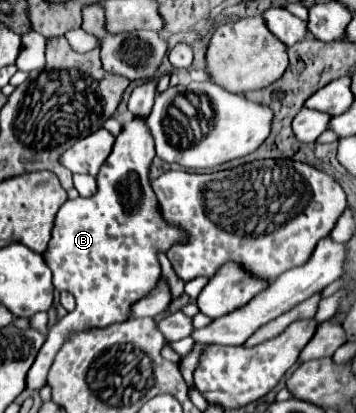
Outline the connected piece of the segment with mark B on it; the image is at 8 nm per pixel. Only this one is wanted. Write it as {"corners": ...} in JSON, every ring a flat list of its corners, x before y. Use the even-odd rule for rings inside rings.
{"corners":[[132,119,130,123,124,125,124,131,116,137,114,149,106,163,102,165,96,181,98,181,98,191,96,195,84,199,68,199,60,211,56,213,54,227,52,227,52,239,48,243,48,249,44,251,44,261,50,267,54,275,54,287,56,291,68,291,76,299,76,309,68,313,64,319,60,319,54,327,50,327,48,339,42,345,30,375,28,375,28,389,42,389,46,385,46,375,50,369,50,363,58,349,66,343,66,339,74,333,96,329,96,327,108,327,114,323,122,323,130,319,130,307,150,295,150,291,156,289,160,281,160,261,158,255,166,253,174,243,186,243,188,235,180,227,168,223,156,203,156,195,150,187,150,163,154,159,154,141,152,135,142,119]]}

